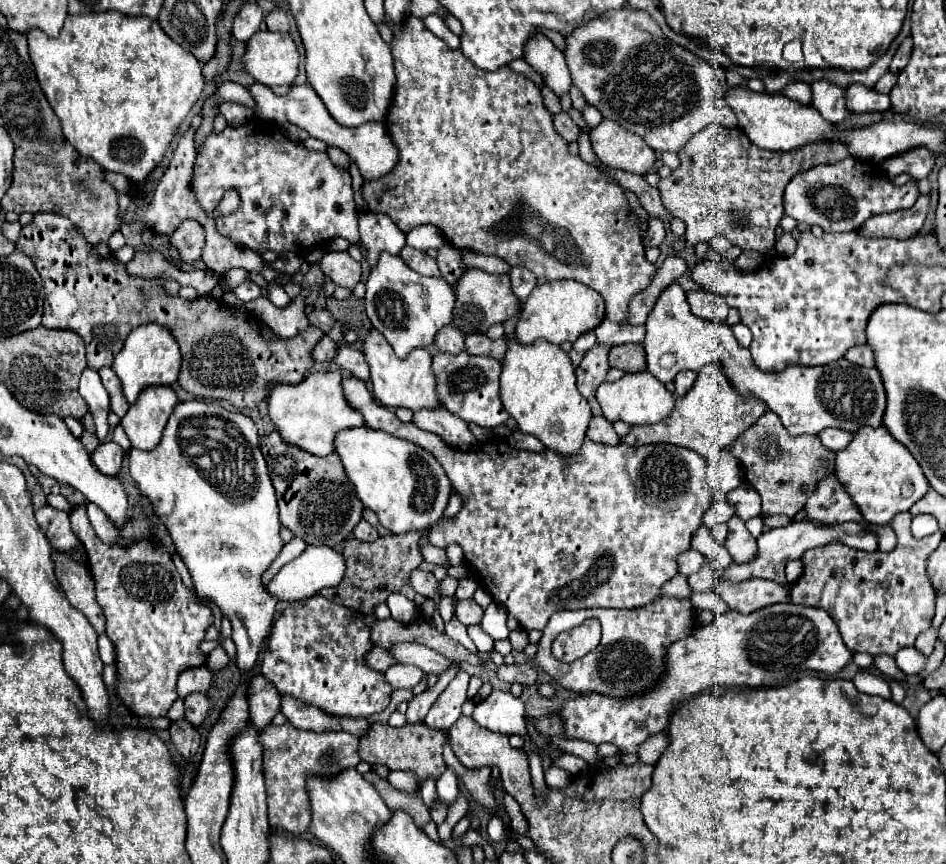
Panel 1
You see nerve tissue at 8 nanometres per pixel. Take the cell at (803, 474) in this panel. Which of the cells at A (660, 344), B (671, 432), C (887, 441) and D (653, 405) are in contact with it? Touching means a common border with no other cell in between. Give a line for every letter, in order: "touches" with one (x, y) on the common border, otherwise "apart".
A: touches (787, 430)
B: touches (746, 428)
C: touches (833, 462)
D: apart

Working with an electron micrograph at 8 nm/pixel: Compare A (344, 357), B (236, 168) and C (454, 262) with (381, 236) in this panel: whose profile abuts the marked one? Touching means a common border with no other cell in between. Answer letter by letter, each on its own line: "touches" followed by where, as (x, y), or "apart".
A: apart
B: touches (358, 227)
C: apart

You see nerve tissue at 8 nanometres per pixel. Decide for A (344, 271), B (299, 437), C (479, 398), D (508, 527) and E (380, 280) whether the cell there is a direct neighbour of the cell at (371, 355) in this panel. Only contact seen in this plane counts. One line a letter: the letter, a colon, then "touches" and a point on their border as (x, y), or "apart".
A: apart
B: apart
C: touches (435, 382)
D: touches (379, 401)
E: touches (391, 345)

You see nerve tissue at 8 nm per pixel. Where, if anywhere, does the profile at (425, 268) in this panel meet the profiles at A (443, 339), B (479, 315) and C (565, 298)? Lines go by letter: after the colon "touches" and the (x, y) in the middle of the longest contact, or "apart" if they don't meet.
A: apart
B: apart
C: apart

